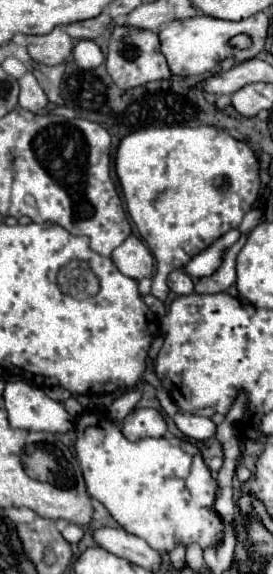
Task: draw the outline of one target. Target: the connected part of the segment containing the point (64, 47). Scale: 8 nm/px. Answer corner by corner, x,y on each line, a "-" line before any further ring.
55,28
45,36
27,36
27,40
29,56
47,66
65,62
73,50
73,40
61,28

